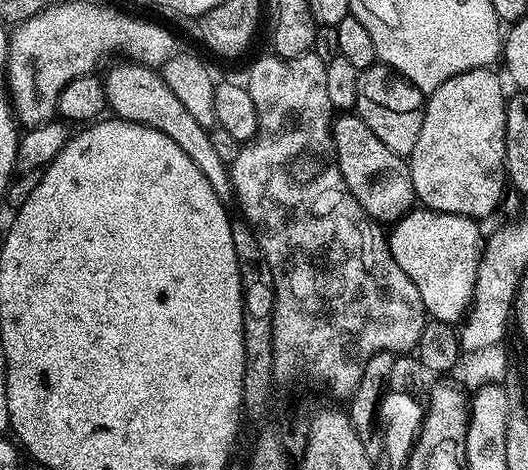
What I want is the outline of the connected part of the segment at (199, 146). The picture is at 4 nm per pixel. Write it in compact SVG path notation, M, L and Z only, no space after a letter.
M130 59L123 62L125 62L124 65L113 66L108 71L107 77L102 78L110 112L115 112L112 114L118 120L153 127L161 131L161 135L169 135L169 139L173 139L173 143L177 143L177 147L181 147L181 151L185 151L185 155L189 155L189 159L197 163L201 175L205 175L213 191L217 191L217 199L221 199L224 203L230 202L233 197L231 171L217 155L208 129L201 127L201 123L197 123L193 115L189 115L189 107L185 107L185 103L181 103L181 99L173 95L173 91L169 89L169 83L165 83L162 72L158 68L151 68Z

